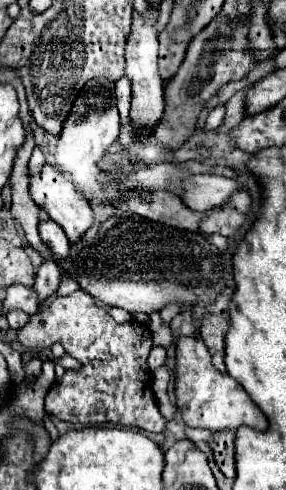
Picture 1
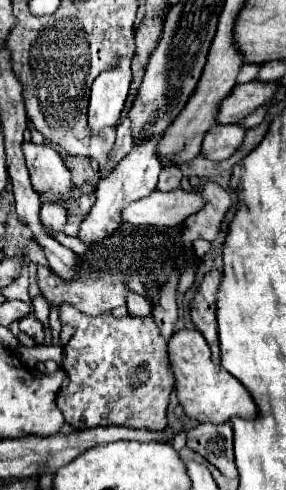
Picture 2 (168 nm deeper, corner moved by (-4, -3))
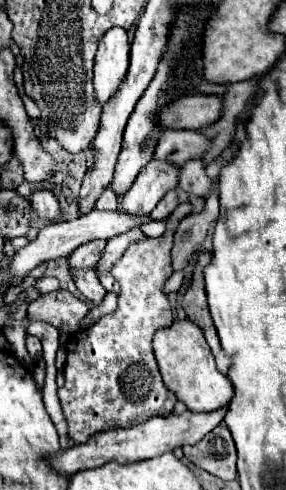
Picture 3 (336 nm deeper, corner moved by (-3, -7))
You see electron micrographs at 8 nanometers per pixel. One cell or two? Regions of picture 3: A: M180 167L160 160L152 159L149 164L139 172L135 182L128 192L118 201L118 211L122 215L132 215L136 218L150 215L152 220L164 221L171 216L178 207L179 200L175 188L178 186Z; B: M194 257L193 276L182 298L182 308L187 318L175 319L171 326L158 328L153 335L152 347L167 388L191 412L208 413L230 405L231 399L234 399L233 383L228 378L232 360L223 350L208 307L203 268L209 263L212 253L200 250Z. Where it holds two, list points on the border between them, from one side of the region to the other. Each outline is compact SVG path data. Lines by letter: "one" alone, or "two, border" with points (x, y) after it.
A: two, border (174, 189), (171, 189), (154, 206), (150, 214)
B: two, border (187, 318), (202, 332), (216, 367), (227, 375)

